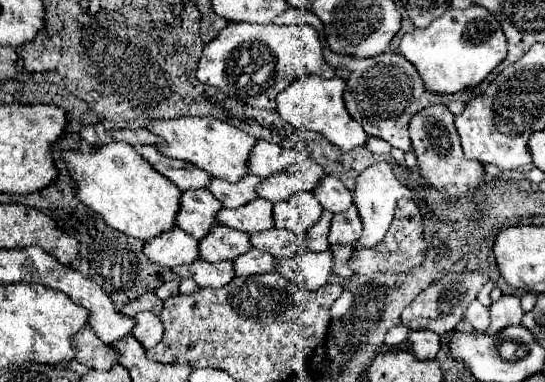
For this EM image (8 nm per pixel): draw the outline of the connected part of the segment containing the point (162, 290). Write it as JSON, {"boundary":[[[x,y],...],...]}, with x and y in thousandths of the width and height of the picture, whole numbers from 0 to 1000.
{"boundary":[[[314,736],[314,741],[303,741],[295,746],[288,762],[284,762],[295,783],[310,783],[310,777],[321,777],[328,772],[328,736]]]}

